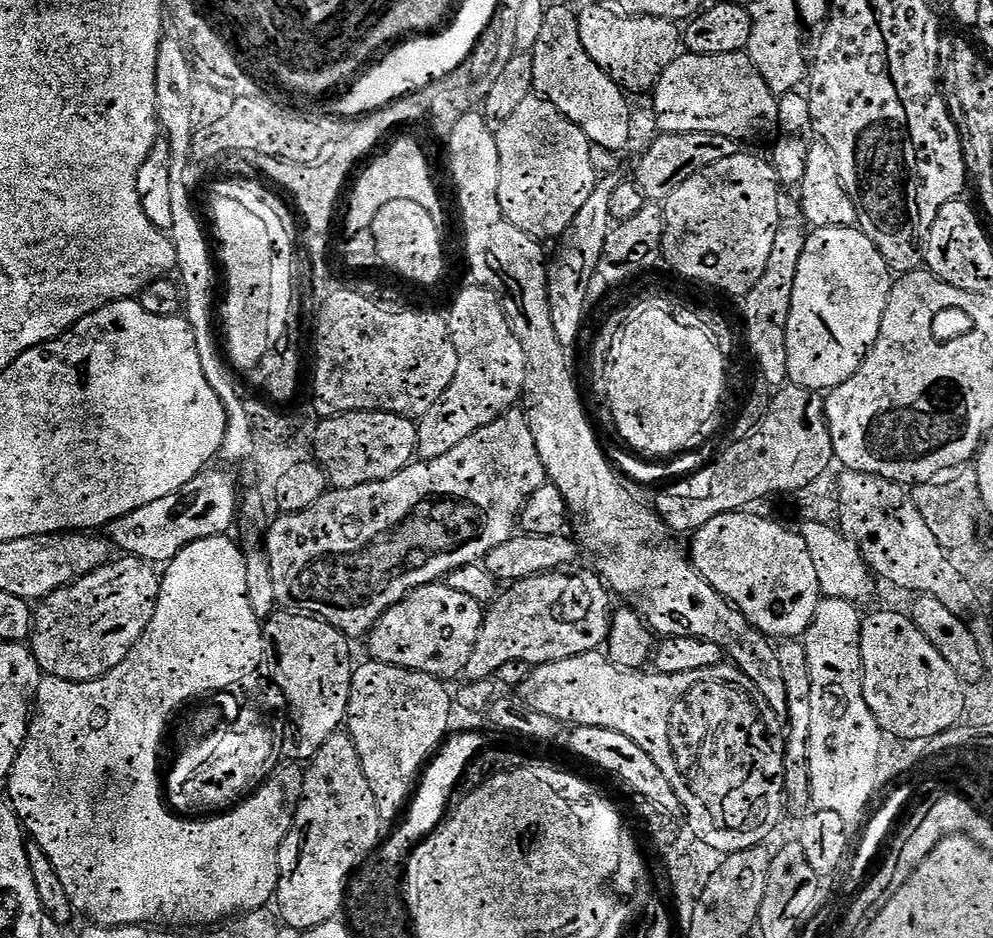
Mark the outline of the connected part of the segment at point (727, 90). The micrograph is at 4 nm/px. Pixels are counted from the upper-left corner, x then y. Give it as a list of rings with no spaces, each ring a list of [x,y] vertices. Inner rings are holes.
[[[685,51],[677,56],[658,78],[655,88],[650,93],[652,108],[656,111],[656,124],[661,133],[677,132],[678,134],[722,134],[737,142],[743,140],[760,140],[763,136],[771,137],[777,131],[779,122],[778,97],[766,86],[762,75],[755,69],[754,62],[747,51],[734,53],[710,54],[703,56]]]

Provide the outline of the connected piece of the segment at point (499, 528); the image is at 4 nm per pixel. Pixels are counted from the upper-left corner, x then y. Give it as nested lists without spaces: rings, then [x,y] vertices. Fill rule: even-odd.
[[[509,410],[504,413],[504,415],[498,417],[494,422],[490,422],[490,426],[485,428],[480,428],[474,434],[470,434],[470,438],[466,438],[466,442],[458,442],[458,446],[454,446],[452,450],[452,484],[448,484],[448,472],[440,462],[413,462],[407,464],[402,470],[398,470],[398,474],[394,474],[390,478],[385,480],[379,480],[378,482],[366,482],[362,486],[350,486],[349,488],[332,488],[326,495],[322,498],[318,498],[318,502],[314,502],[314,506],[310,506],[306,510],[301,512],[286,512],[277,515],[277,520],[267,525],[266,535],[262,541],[262,547],[264,553],[268,555],[268,565],[270,566],[270,578],[274,578],[274,598],[276,599],[277,605],[281,609],[287,610],[289,612],[299,612],[306,616],[316,616],[320,620],[324,620],[330,626],[334,626],[339,632],[343,632],[345,636],[349,638],[355,638],[355,636],[360,636],[360,638],[367,637],[368,633],[372,631],[372,627],[376,625],[382,618],[382,614],[386,614],[386,610],[390,610],[390,606],[394,606],[398,601],[403,600],[405,596],[410,595],[415,588],[421,588],[427,584],[435,584],[437,582],[443,581],[444,576],[447,572],[456,572],[459,568],[464,568],[467,564],[472,564],[475,562],[483,561],[486,554],[490,554],[490,550],[494,550],[494,546],[502,546],[502,542],[506,542],[511,538],[512,535],[517,531],[518,528],[518,517],[521,512],[525,511],[530,494],[534,494],[534,490],[538,490],[546,482],[546,477],[544,474],[544,467],[542,466],[542,458],[538,458],[538,446],[534,446],[534,434],[530,430],[528,425],[528,418],[524,415],[523,411],[520,410]]]

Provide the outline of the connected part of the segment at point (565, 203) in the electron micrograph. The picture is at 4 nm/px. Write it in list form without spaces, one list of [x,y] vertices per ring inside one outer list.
[[[535,94],[528,96],[526,102],[518,105],[514,109],[514,114],[510,114],[506,122],[499,124],[494,133],[498,142],[498,166],[500,167],[498,206],[502,206],[502,214],[511,224],[518,226],[518,230],[530,234],[536,240],[555,241],[563,236],[570,222],[574,222],[578,210],[582,210],[586,198],[589,198],[596,186],[598,172],[596,172],[595,162],[592,161],[593,144],[588,141],[586,134],[582,134],[582,130],[578,130],[578,126],[574,126],[574,122],[567,120],[543,96]]]

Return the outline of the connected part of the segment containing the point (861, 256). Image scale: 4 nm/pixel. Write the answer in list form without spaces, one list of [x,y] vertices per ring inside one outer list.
[[[859,227],[817,228],[809,231],[805,249],[794,275],[793,297],[790,298],[789,321],[786,322],[786,366],[788,380],[817,394],[837,388],[858,370],[864,355],[874,346],[882,326],[888,295],[894,283],[887,262],[878,254],[874,242]]]

